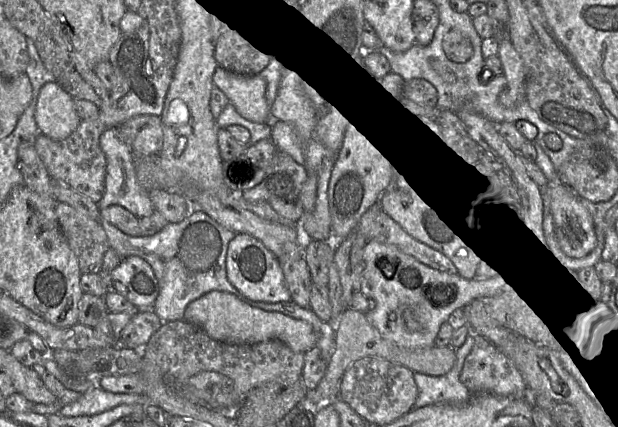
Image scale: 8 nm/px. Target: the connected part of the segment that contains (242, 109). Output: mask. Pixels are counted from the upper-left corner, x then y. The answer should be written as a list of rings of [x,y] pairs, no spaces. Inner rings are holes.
[[[218,65],[213,83],[246,119],[268,123],[271,107],[266,100],[267,81],[263,75],[242,75]]]

